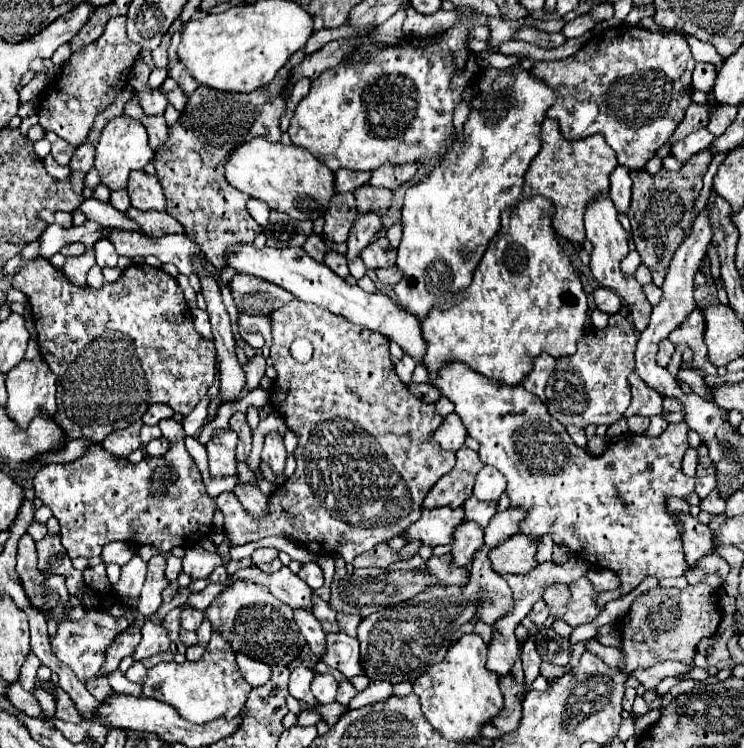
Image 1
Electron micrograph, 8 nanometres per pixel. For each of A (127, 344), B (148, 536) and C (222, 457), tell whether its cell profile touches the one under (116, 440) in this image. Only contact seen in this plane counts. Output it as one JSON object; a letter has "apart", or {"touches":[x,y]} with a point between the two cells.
{"A":{"touches":[120,428]},"B":{"touches":[110,453]},"C":"apart"}

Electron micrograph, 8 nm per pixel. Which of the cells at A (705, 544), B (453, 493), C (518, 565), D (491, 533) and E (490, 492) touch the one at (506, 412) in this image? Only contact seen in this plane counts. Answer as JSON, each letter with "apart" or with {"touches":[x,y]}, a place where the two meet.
{"A":{"touches":[683,551]},"B":{"touches":[480,458]},"C":{"touches":[529,534]},"D":{"touches":[526,516]},"E":{"touches":[500,472]}}

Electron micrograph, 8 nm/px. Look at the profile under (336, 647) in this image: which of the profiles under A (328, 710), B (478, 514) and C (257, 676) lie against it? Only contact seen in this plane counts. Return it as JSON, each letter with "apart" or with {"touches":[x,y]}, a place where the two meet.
{"A":"apart","B":"apart","C":"apart"}

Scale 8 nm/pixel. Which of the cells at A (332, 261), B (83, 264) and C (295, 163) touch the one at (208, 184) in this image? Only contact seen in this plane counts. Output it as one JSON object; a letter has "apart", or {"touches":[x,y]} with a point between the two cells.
{"A":"apart","B":"apart","C":{"touches":[230,156]}}

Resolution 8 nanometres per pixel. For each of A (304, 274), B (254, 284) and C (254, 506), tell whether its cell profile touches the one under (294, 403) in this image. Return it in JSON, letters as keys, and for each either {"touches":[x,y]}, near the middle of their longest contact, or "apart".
{"A":{"touches":[344,318]},"B":{"touches":[282,306]},"C":{"touches":[246,509]}}

